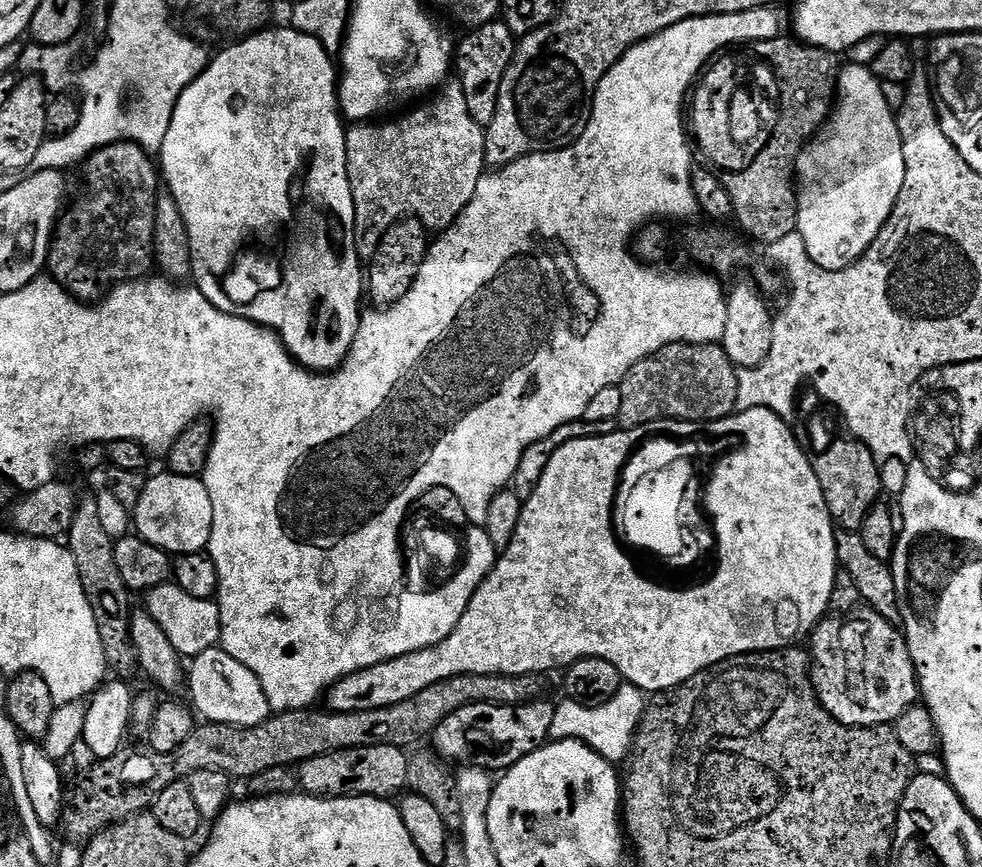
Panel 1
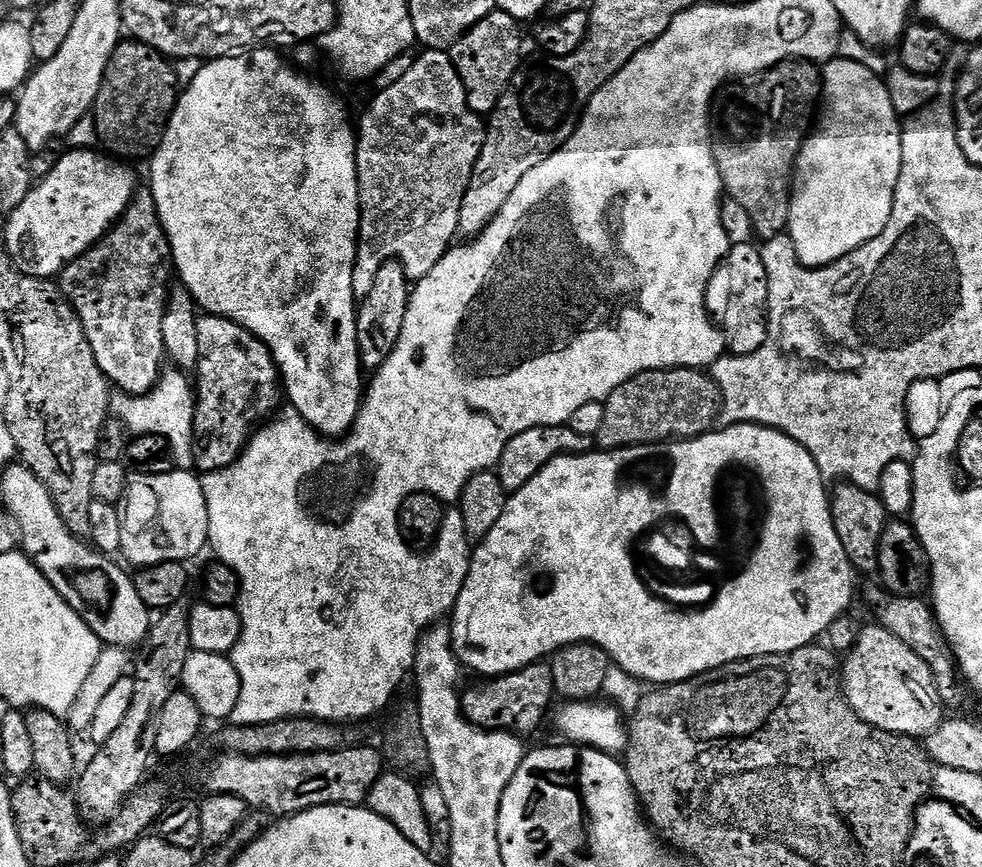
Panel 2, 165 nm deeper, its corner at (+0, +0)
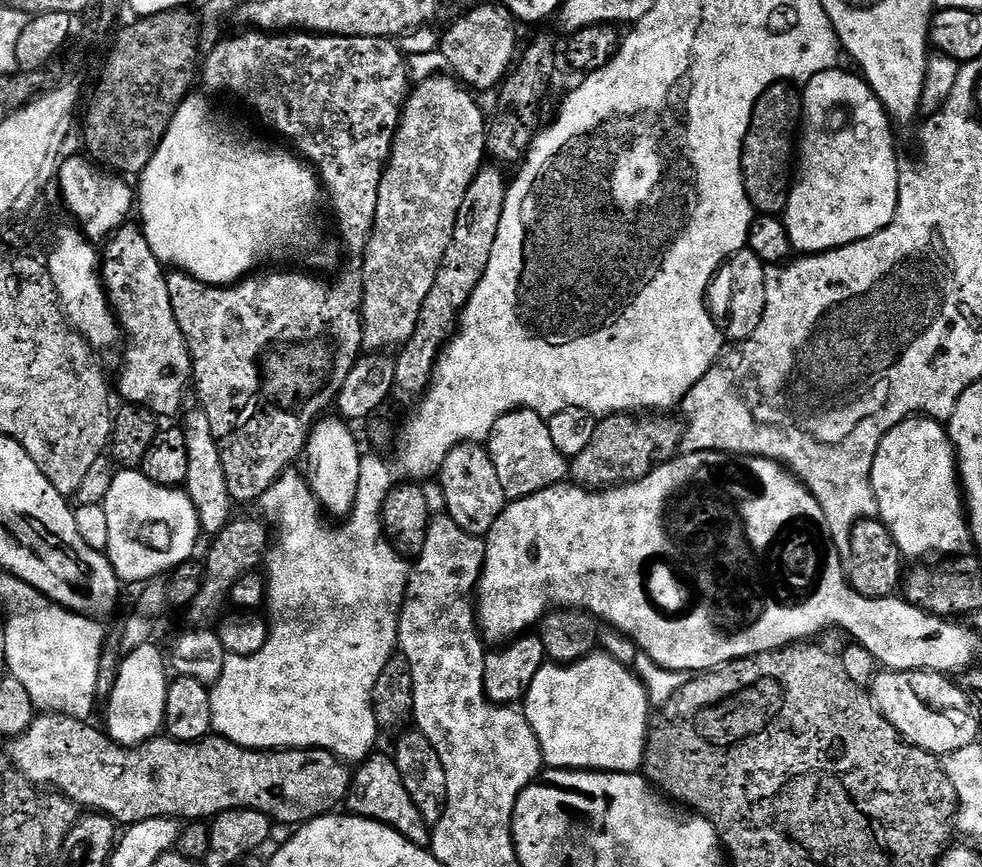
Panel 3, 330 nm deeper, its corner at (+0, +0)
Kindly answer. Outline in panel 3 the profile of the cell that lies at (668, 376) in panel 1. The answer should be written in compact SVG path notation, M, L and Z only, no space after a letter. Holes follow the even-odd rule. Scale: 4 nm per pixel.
M636 414L603 417L594 430L594 438L590 438L590 446L582 454L571 457L571 483L589 490L618 488L646 478L654 467L668 465L681 451L684 439L685 425L677 420L672 414L652 414L647 418Z

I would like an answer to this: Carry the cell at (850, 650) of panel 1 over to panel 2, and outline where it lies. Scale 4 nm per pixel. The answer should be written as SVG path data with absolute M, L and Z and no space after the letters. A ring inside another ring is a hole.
M879 626L861 627L860 637L842 664L844 697L852 709L870 726L895 732L898 736L927 738L946 719L942 702L930 666L901 642L890 630Z

